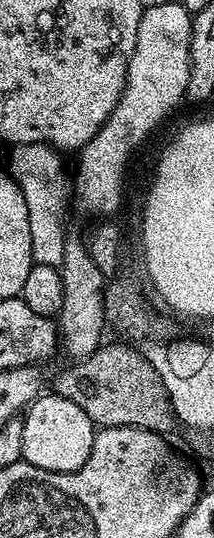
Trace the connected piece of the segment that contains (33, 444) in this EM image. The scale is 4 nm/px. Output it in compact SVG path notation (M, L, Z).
M43 394L22 420L22 460L40 470L75 472L92 454L95 431L95 424L76 402L57 394Z

